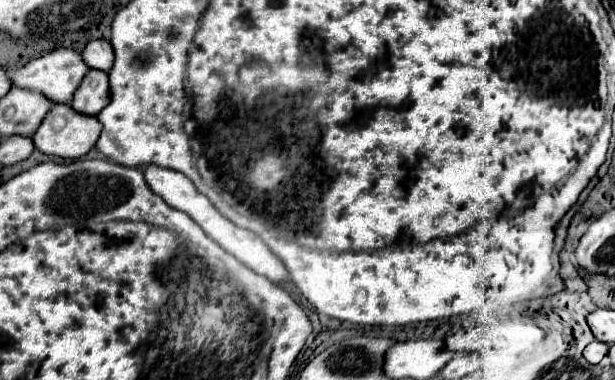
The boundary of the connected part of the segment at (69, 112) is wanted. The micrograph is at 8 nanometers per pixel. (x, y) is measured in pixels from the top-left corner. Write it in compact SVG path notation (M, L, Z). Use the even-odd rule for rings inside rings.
M54 104L54 108L46 114L40 128L32 136L32 142L44 154L52 154L60 158L80 158L88 154L90 148L96 144L100 130L102 130L102 124L98 122L96 116L80 114L70 104Z

